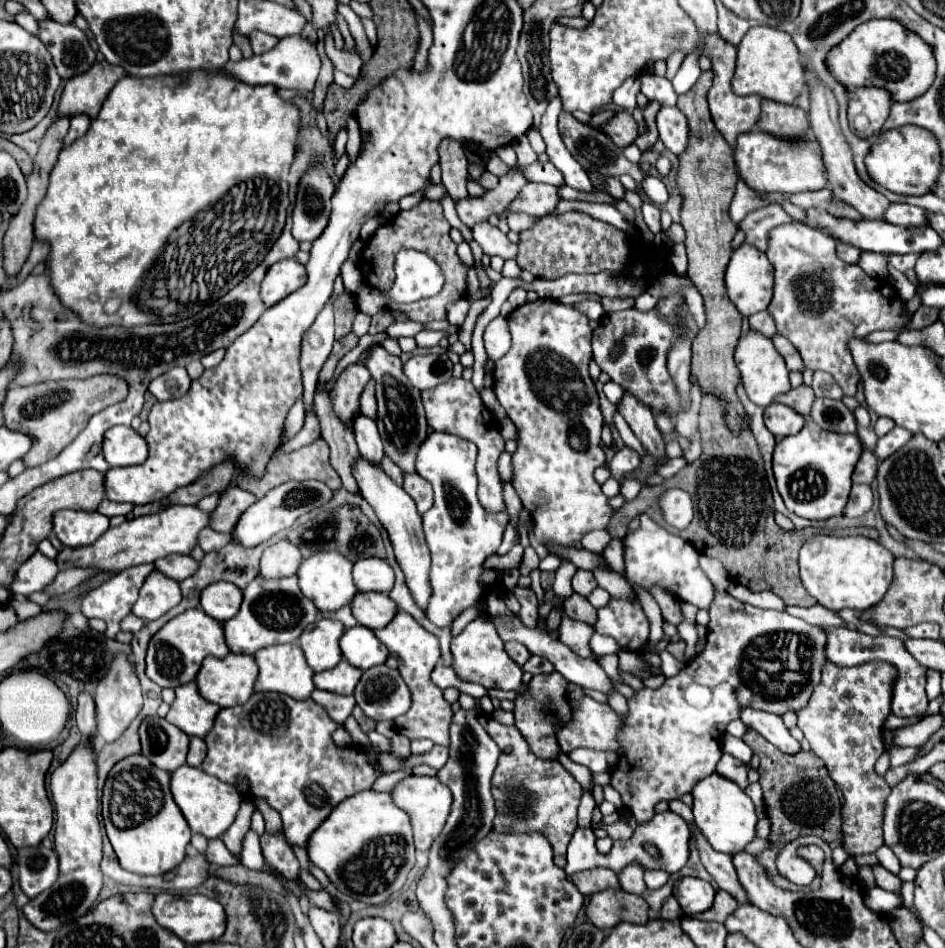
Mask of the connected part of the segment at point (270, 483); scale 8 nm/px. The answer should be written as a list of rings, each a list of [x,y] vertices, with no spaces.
[[[320,437],[320,439],[316,439],[312,445],[306,445],[306,447],[298,449],[298,451],[282,453],[282,455],[274,457],[274,459],[270,461],[270,465],[268,465],[268,469],[266,469],[266,475],[264,475],[262,479],[248,479],[248,477],[244,477],[244,479],[238,483],[238,487],[242,487],[242,489],[254,493],[258,499],[264,497],[270,489],[274,489],[274,487],[278,487],[278,485],[282,485],[282,483],[286,483],[286,481],[306,481],[306,479],[316,479],[316,481],[326,483],[330,489],[340,489],[342,483],[340,483],[336,471],[330,467],[328,453],[330,453],[328,443]]]

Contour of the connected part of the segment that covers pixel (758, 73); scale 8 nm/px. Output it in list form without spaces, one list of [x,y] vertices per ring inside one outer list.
[[[752,27],[738,45],[736,73],[732,79],[732,89],[736,95],[760,95],[772,101],[794,103],[802,89],[806,87],[804,67],[800,63],[800,53],[788,33],[772,27]]]

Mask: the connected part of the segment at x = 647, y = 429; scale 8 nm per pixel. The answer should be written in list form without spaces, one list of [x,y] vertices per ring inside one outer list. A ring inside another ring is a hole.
[[[626,393],[622,395],[622,399],[618,403],[618,411],[626,419],[626,423],[634,431],[634,435],[642,441],[646,453],[650,457],[654,457],[656,461],[666,463],[662,433],[658,431],[658,427],[654,423],[652,411],[648,407],[642,407],[642,403],[638,403],[638,399],[632,399],[632,395],[626,395]]]

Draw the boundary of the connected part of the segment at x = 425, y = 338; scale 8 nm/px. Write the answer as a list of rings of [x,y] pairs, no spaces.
[[[450,325],[446,331],[420,331],[414,339],[416,339],[416,343],[418,343],[420,347],[436,347],[440,339],[450,337],[450,335],[454,335],[454,333],[458,333],[458,327]]]

